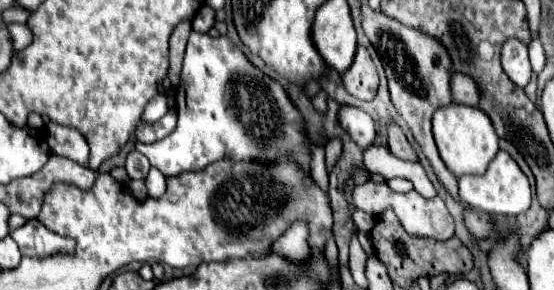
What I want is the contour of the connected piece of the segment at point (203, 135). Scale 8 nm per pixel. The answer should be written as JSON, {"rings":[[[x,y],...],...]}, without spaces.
{"rings":[[[192,32],[180,78],[176,92],[176,130],[154,144],[134,144],[164,176],[202,170],[222,158],[234,162],[248,158],[292,158],[306,170],[310,168],[306,150],[310,136],[306,134],[302,114],[290,104],[282,86],[256,70],[226,36],[210,38],[208,34]]]}

